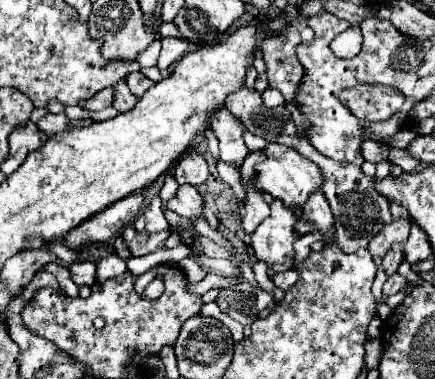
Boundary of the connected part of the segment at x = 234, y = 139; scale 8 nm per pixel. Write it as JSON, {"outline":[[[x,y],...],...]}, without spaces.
{"outline":[[[219,108],[215,116],[211,116],[211,130],[219,140],[219,160],[223,162],[241,162],[247,156],[247,146],[243,142],[243,124],[227,112],[227,108]]]}

